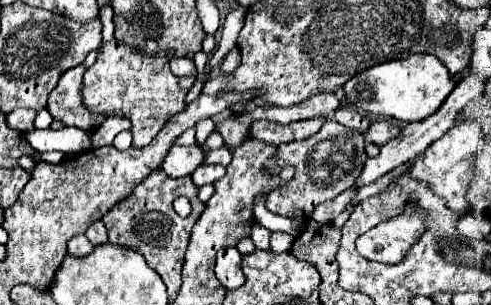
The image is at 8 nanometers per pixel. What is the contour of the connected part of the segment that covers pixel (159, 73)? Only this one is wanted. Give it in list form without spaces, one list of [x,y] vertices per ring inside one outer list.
[[[112,40],[110,44],[100,48],[96,62],[84,72],[84,86],[80,94],[84,106],[96,116],[128,118],[132,122],[132,146],[144,148],[172,116],[180,114],[186,108],[184,100],[192,84],[194,80],[190,76],[172,76],[166,56],[148,56]]]

